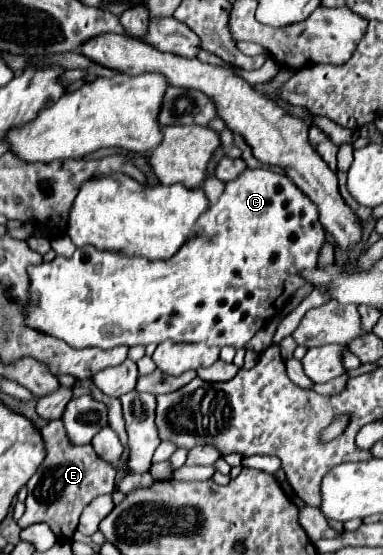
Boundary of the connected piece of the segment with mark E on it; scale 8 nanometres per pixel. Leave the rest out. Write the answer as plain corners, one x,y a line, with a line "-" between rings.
60,419
48,421
48,425
42,427
42,437
48,455
44,463
38,467
38,471
26,483
28,487
26,513
22,515
18,525
24,529
32,523
46,523
48,527
52,527
58,539
70,539
76,531
82,509
98,495
106,495
114,491
116,473
112,467
108,467
108,463
104,463
94,453
90,445
72,445
68,441
68,435

